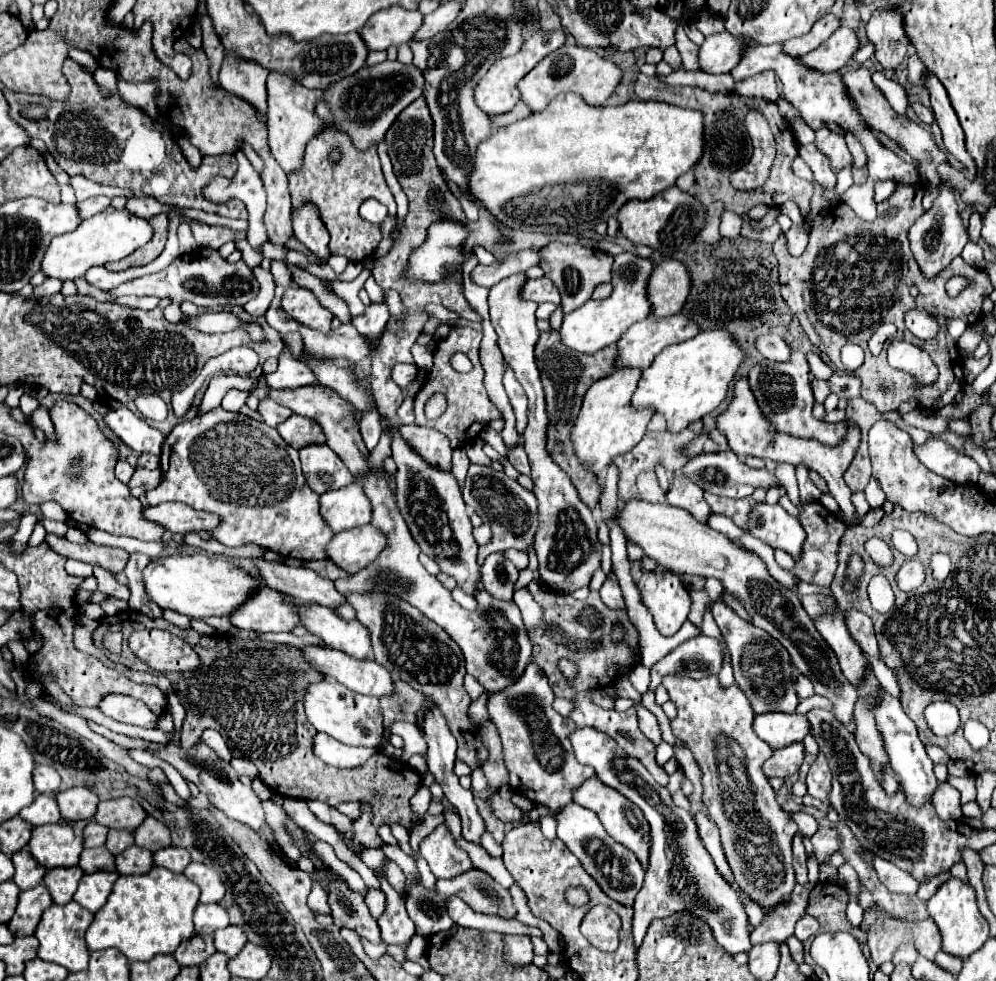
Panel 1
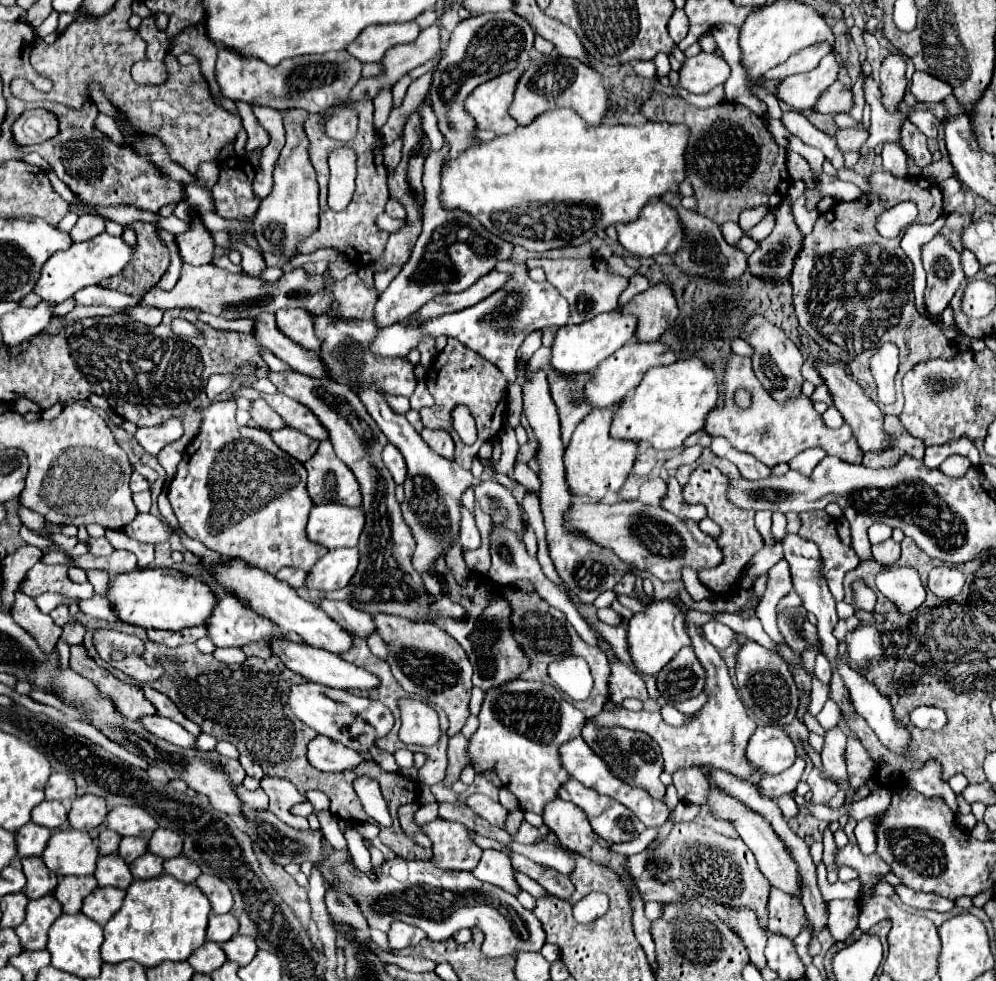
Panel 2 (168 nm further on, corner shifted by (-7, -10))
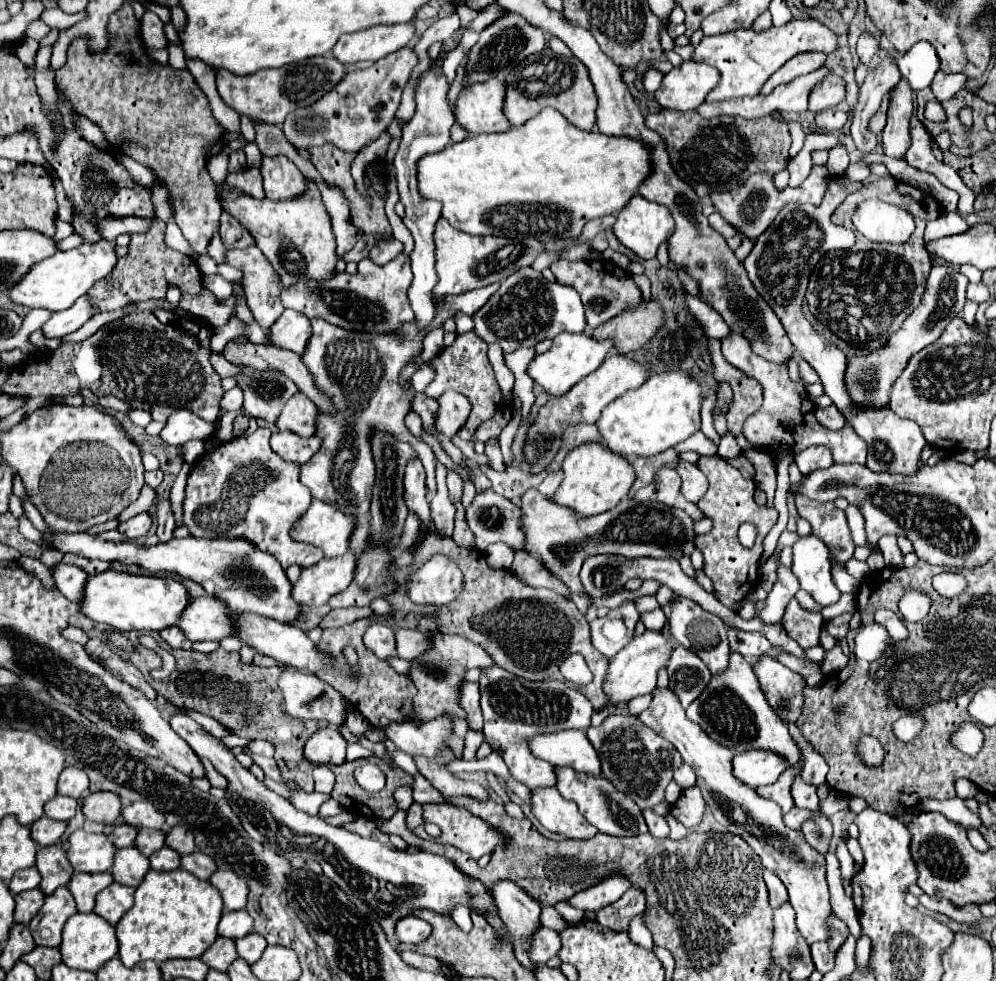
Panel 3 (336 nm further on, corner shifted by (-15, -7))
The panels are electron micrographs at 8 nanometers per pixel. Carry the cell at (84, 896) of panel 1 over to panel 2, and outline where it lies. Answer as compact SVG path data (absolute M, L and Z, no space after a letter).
M98 887L84 899L82 911L104 927L110 921L110 917L122 907L124 895L126 893L116 887Z

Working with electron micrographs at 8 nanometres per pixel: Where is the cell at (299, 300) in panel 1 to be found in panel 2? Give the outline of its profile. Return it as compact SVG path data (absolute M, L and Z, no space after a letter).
M280 309L276 311L276 325L302 347L320 351L320 337L316 337L314 317L308 309Z

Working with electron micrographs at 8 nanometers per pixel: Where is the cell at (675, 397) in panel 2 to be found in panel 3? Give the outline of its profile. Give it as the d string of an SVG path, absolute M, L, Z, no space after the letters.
M662 372L648 378L640 388L628 390L602 410L598 434L604 444L624 458L656 456L700 430L700 384L684 372Z

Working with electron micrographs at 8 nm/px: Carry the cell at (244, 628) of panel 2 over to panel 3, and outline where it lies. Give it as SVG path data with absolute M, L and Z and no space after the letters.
M196 598L188 602L176 626L192 642L222 640L226 636L232 636L232 610L218 598Z

